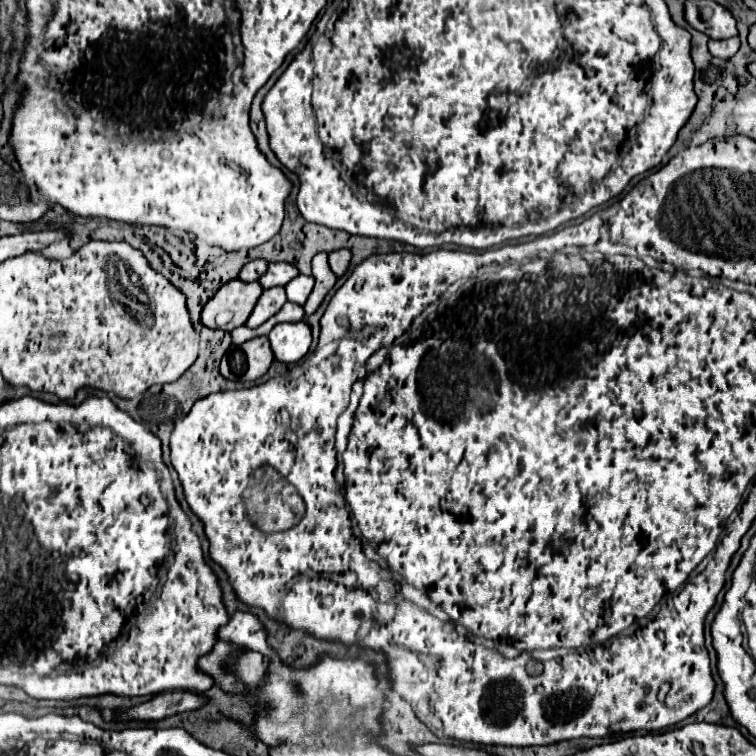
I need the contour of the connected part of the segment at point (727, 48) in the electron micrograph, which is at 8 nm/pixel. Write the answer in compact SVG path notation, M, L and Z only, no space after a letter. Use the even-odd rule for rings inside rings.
M738 36L726 38L726 40L710 40L708 46L710 46L710 54L712 56L726 60L726 58L732 58L738 52L740 40L738 40Z

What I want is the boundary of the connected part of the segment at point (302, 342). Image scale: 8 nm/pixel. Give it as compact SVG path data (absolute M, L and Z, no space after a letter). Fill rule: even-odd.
M294 322L294 324L278 324L272 332L270 332L270 342L272 342L272 350L276 360L292 364L298 362L300 358L306 356L310 342L312 342L312 334L306 322Z

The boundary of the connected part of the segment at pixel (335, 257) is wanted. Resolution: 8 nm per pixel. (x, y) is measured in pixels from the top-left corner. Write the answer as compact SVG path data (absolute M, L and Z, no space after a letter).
M336 250L330 256L330 268L336 276L342 276L346 270L348 270L348 264L350 264L350 252L348 250Z

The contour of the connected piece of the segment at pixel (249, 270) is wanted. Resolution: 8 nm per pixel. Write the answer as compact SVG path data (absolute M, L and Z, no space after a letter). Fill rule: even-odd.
M252 260L252 262L248 262L244 268L242 268L242 272L240 272L240 280L242 282L254 282L254 280L258 280L264 272L266 272L266 268L268 268L268 264L264 262L264 260Z

